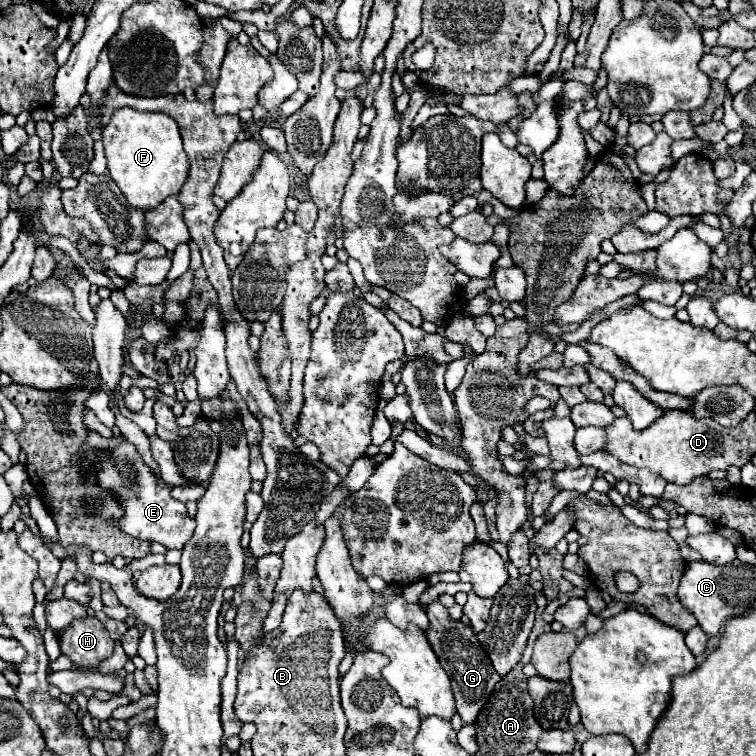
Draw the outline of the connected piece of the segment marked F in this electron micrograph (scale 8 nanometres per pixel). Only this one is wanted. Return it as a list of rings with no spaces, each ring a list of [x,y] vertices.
[[[120,108],[102,130],[102,142],[108,158],[108,174],[132,208],[144,212],[156,208],[168,196],[178,194],[188,178],[190,160],[182,148],[178,124],[168,114]]]

